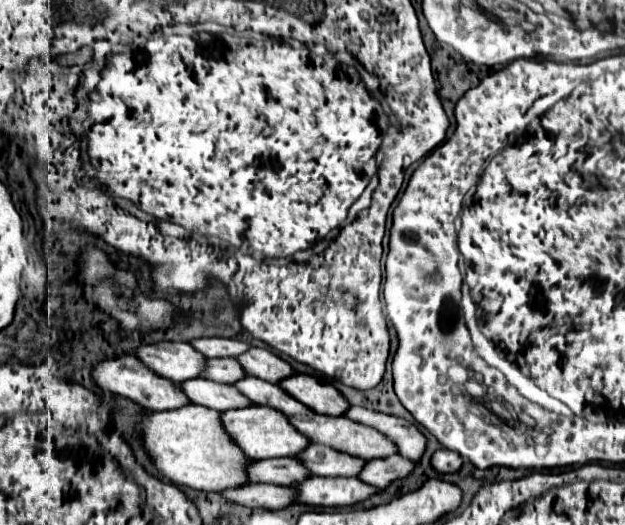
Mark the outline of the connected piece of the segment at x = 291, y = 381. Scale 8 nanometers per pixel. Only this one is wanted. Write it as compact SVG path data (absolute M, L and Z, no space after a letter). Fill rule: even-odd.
M295 374L279 382L279 386L311 410L327 416L343 416L351 406L347 398L329 382L319 382L311 374Z

